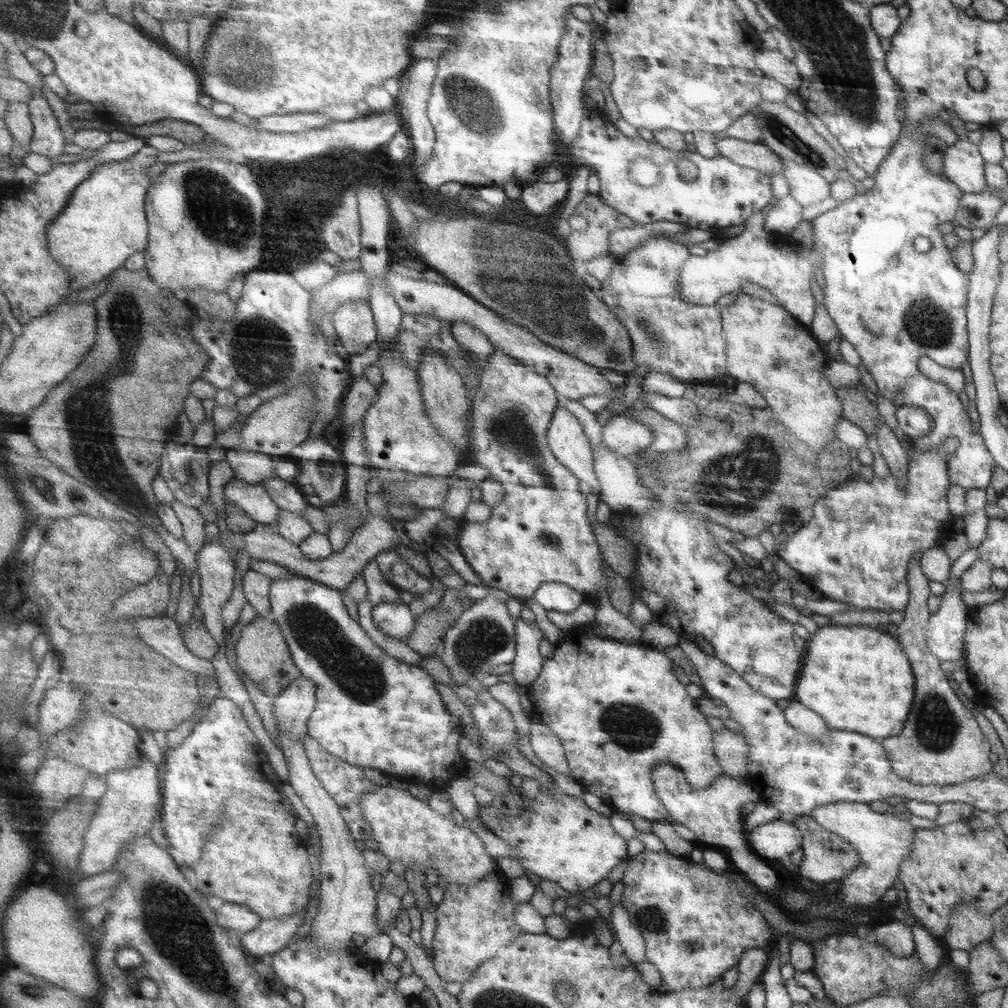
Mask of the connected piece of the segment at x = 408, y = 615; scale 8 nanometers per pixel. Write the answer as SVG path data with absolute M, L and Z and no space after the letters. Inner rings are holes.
M382 603L374 606L375 624L387 635L404 643L415 633L419 619L412 614L409 604Z

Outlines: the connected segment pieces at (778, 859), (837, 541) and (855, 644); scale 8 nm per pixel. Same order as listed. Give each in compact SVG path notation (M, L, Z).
M774 819L748 832L752 848L772 864L780 864L801 848L803 836L794 822Z
M956 437L948 438L948 440L938 449L938 451L922 451L916 446L912 446L912 451L908 451L908 478L905 478L905 486L899 488L893 474L889 472L884 478L874 476L871 482L866 482L860 476L852 476L848 482L840 483L836 488L828 489L826 494L820 496L816 504L812 506L814 510L814 518L808 523L804 523L802 528L793 536L790 536L786 542L782 543L779 550L779 556L786 564L790 565L794 570L804 576L804 580L814 589L820 590L823 598L840 600L851 607L859 609L874 609L874 610L904 610L909 603L909 584L907 583L907 570L911 558L920 551L923 553L931 546L939 545L939 542L950 536L953 532L953 523L955 522L954 515L950 513L946 492L951 482L948 476L948 458L952 452L956 452L959 448L959 441Z
M831 624L829 626L820 627L814 634L810 635L807 650L806 660L804 660L804 656L802 656L804 664L802 665L802 672L800 672L800 674L804 674L804 676L799 675L800 680L798 680L798 686L796 686L795 689L796 694L798 694L795 698L796 701L802 702L804 706L810 706L810 710L818 712L818 714L824 718L824 722L826 722L830 728L834 728L834 730L852 730L852 732L865 734L877 740L896 736L902 732L904 722L906 722L906 718L908 718L908 714L910 714L910 708L912 708L912 700L914 700L914 673L908 655L905 654L896 636L870 626L842 626Z

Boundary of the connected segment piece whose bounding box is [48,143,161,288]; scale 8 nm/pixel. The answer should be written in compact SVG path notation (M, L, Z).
M149 143L138 155L121 161L108 161L102 163L92 173L92 176L84 181L76 189L71 204L49 226L49 241L52 254L61 262L61 265L71 274L74 282L82 285L81 288L90 288L100 280L112 276L119 268L126 266L126 262L138 254L148 250L151 241L151 222L147 210L147 198L158 175L150 177L150 168L159 161L161 151Z

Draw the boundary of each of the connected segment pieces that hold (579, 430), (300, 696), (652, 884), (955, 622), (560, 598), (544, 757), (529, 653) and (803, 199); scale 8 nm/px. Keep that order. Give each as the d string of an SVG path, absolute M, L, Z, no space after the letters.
M559 406L555 421L549 430L552 451L566 467L572 469L576 478L587 482L594 494L599 496L599 479L594 471L594 455L590 438L584 431L583 424L567 407Z
M302 676L276 698L275 713L281 734L293 738L310 735L311 719L319 704L317 690L313 680Z
M644 850L630 860L624 870L621 902L629 912L634 926L640 930L648 960L660 971L661 982L669 988L669 992L712 985L724 972L738 964L746 949L768 948L769 942L778 937L774 928L754 907L753 898L736 886L733 879L738 876L738 870L730 865L722 874L715 874L704 862L698 864L690 857L678 857L664 850Z
M961 582L943 594L939 609L930 615L926 642L931 653L941 661L961 662L970 608L960 597Z
M545 582L540 586L535 598L548 610L558 612L576 612L576 608L582 601L582 593L576 587L563 582Z
M542 721L535 723L532 728L532 746L540 760L550 768L565 775L573 775L564 739L549 725Z
M518 618L516 626L519 651L514 662L515 678L521 686L533 685L541 677L547 661L542 652L546 632L524 618Z
M785 161L783 172L790 185L790 195L803 207L830 199L831 184L810 166Z

